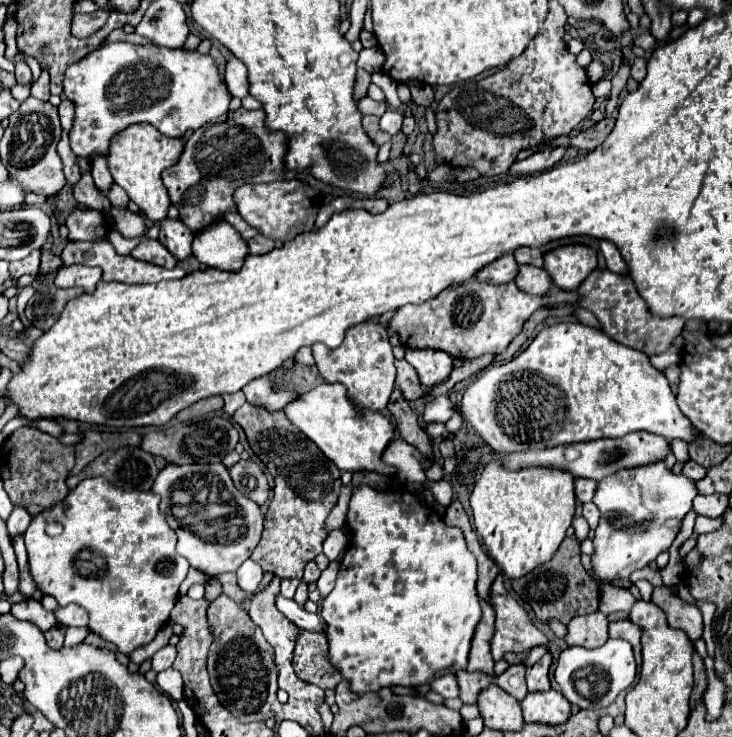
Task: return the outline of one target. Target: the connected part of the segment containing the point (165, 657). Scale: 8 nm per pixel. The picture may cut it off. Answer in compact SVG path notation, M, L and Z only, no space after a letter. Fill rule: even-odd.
M166 645L166 647L162 647L162 649L152 657L152 669L154 669L156 673L160 673L160 671L172 667L174 659L176 659L176 647L174 647L174 645Z

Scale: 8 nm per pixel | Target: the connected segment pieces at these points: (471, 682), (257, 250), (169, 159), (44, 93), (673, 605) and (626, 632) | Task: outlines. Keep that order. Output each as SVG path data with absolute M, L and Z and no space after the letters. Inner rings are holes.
M458 671L456 673L458 685L460 685L460 699L462 703L476 703L476 697L480 695L480 689L486 689L492 685L492 677L486 673L468 673L468 671Z
M256 235L248 241L248 247L250 247L250 253L252 255L264 255L268 251L272 251L276 247L276 243L264 235Z
M148 123L130 125L120 135L112 139L110 155L108 155L108 169L114 177L114 183L120 185L128 197L140 207L140 211L150 221L162 221L168 215L170 197L162 183L162 171L176 165L176 159L180 159L180 153L184 151L184 143L180 139L164 137L160 131L156 131Z
M42 67L40 79L32 85L32 97L44 99L44 101L48 101L48 97L50 97L50 89L48 89L48 69L44 69L44 67Z
M664 585L654 589L652 601L666 613L670 627L686 631L692 641L698 641L702 637L704 623L702 623L702 613L696 605L682 601Z
M620 619L620 621L612 621L610 623L610 637L618 637L618 639L628 639L630 645L634 647L634 655L636 659L640 657L640 627L632 625L628 619Z

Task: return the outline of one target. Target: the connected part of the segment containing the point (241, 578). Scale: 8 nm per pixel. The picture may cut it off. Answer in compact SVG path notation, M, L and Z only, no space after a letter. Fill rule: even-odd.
M248 559L248 561L244 561L244 563L240 565L240 569L238 569L236 575L238 575L238 585L240 585L240 589L242 589L244 593L248 593L248 595L254 595L254 593L258 591L258 585L260 585L260 581L262 581L264 571L262 571L262 567L260 567L256 561Z

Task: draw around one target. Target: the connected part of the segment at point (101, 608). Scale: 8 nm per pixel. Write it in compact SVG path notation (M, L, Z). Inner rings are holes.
M92 477L92 479L80 481L80 483L68 493L68 497L66 497L64 501L56 503L52 509L44 509L44 513L38 513L38 515L32 519L32 523L28 525L26 533L24 533L24 543L26 543L26 553L28 553L28 567L30 567L30 575L32 575L34 583L36 583L36 589L42 591L44 595L52 595L52 597L58 601L60 607L70 605L70 603L76 603L76 605L84 607L84 609L88 611L88 615L90 615L90 625L88 625L90 631L96 633L96 635L100 635L102 639L114 643L114 645L118 647L118 651L120 651L120 653L126 653L126 655L130 655L134 649L138 649L138 647L142 647L142 645L148 645L148 643L156 637L156 633L168 623L170 611L172 611L172 607L174 607L174 603L176 603L176 599L178 599L178 587L180 587L180 583L184 581L184 577L186 577L186 573L188 573L188 567L190 567L188 561L176 553L176 539L178 539L178 537L176 537L174 529L166 523L166 517L164 517L164 513L160 511L158 505L160 505L160 497L156 497L156 493L152 493L152 491L138 491L138 489L134 489L134 491L124 491L124 489L112 485L110 481L106 481L104 477ZM50 521L56 521L56 523L62 525L62 533L60 533L60 535L50 537L50 535L46 533L46 525L48 525Z

